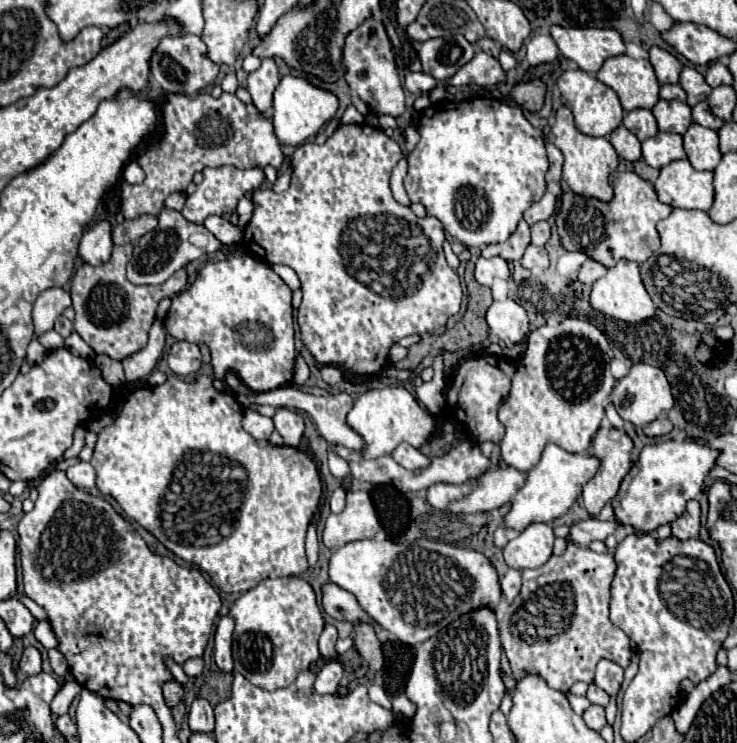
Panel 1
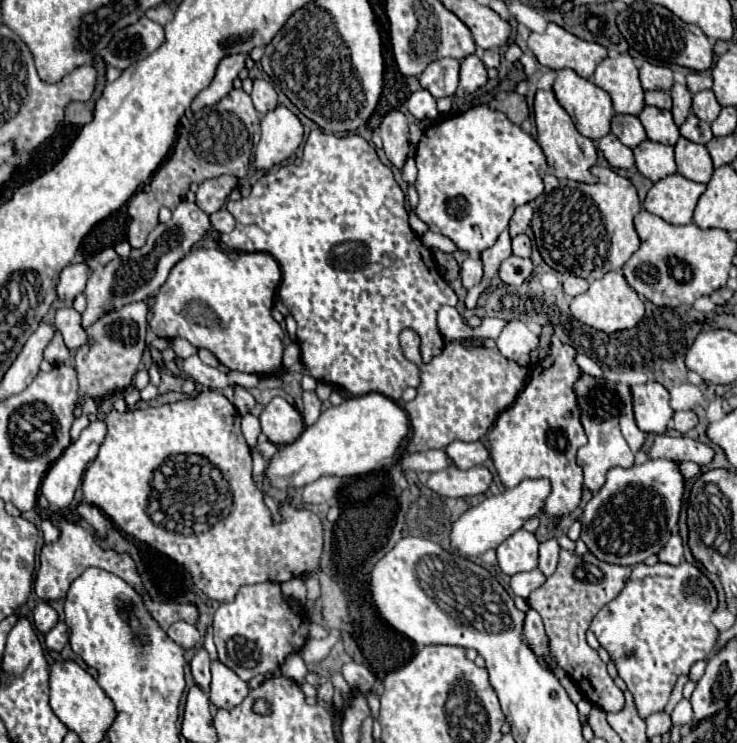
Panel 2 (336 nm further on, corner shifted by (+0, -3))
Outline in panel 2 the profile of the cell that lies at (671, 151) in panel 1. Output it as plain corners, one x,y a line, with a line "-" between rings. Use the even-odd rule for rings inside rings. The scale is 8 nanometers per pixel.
645,140
633,150
633,154
635,154
637,170
653,182
677,172
673,146
659,144
653,140

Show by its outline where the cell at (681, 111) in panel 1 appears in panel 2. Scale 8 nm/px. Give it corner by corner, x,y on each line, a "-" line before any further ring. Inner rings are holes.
645,106
643,112
639,114
639,120
645,126
649,140
661,142
661,144
671,144
671,146
677,144
681,134
679,134
679,126
673,122
673,114
669,110

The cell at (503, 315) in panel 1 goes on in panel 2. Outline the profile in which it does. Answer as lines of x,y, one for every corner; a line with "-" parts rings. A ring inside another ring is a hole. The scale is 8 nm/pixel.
509,320
501,336
497,338
499,352
517,364
527,364
529,352
537,348
537,344
539,344
537,334
533,334
521,320

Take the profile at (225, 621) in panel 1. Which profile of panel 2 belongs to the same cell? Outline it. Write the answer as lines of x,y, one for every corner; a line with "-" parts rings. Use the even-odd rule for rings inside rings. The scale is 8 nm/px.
213,660
211,662
211,688
209,688
209,700
217,708
233,708
243,702
247,696
249,682
243,682
231,668
227,668
223,662

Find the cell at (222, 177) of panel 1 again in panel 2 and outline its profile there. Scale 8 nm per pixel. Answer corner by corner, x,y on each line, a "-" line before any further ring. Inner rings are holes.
219,176
205,180
197,190
197,206
205,214
213,214
225,206
227,196
237,188
239,180
235,176

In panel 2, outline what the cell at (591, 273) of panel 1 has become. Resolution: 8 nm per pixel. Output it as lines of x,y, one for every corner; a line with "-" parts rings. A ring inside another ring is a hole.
567,274
565,280
563,280
563,288
565,288
565,294
573,298
573,296
579,296
579,294
585,294
589,290
589,282
585,278

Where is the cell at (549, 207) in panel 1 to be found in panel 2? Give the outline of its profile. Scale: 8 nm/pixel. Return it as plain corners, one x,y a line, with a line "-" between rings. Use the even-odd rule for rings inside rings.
525,204
525,206
519,206
509,222
509,232
511,236
517,236
517,234
523,234
529,224
531,224
531,218
533,218
533,206
531,204

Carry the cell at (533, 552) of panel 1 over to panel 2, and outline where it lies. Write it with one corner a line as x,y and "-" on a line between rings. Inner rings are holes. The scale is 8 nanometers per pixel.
517,530
513,536
509,536
505,542
499,544
497,548
497,562
499,568
513,576
517,572
527,572
527,570
535,570
537,568
537,554
539,542
537,538
527,532
527,530

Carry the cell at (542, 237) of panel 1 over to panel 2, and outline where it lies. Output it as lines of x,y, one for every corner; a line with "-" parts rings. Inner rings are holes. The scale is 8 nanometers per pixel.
519,234
513,238
513,254
521,256
521,258
531,256
531,240
527,234

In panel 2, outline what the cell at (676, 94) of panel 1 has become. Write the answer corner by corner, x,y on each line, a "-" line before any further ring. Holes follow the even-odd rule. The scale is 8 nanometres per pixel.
653,90
645,94
645,104
647,106
657,106
657,108
665,108
671,110
671,94
663,92
663,90

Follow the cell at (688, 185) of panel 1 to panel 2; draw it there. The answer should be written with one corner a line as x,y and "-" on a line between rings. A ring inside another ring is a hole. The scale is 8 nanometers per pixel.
675,172
651,186
643,206
671,224
691,224
695,206
705,188
705,184
691,182

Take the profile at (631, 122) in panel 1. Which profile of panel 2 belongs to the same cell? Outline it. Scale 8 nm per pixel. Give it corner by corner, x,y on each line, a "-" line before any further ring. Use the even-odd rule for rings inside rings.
615,114
611,122
611,132
629,148
635,148
643,140
647,140
643,124
639,122
637,116
631,114

